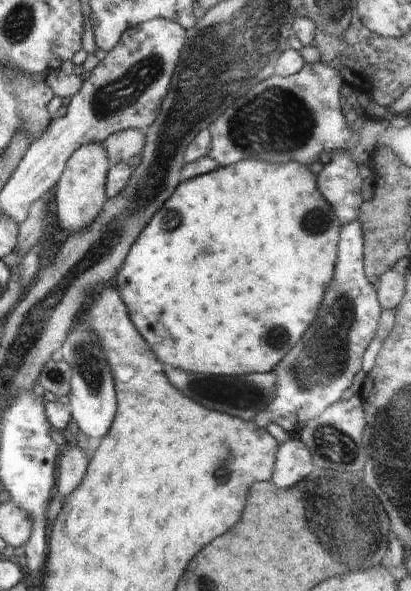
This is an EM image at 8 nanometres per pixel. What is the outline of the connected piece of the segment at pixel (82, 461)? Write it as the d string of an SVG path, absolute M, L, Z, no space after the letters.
M69 443L62 446L59 460L59 476L57 476L58 493L67 496L76 486L79 486L80 480L85 476L89 456L78 447Z

